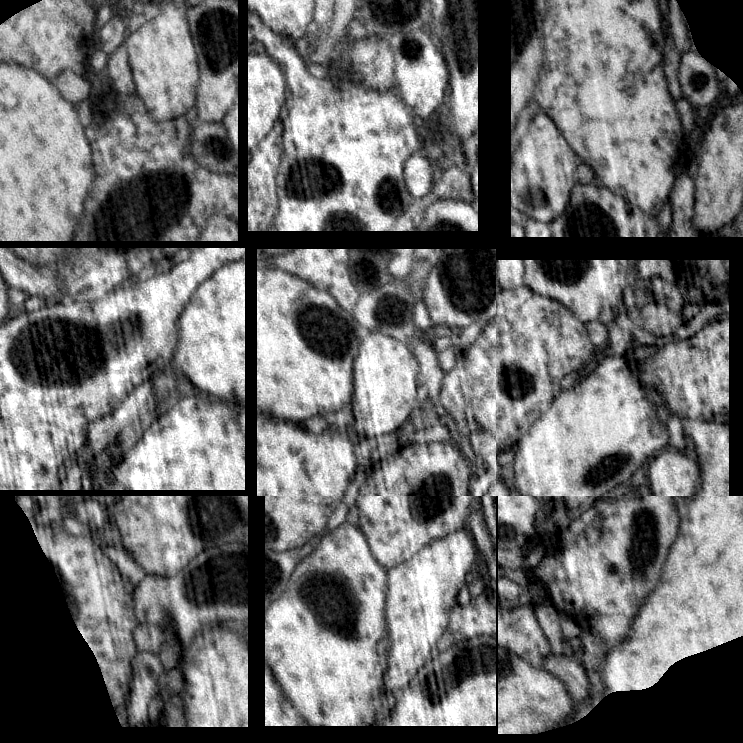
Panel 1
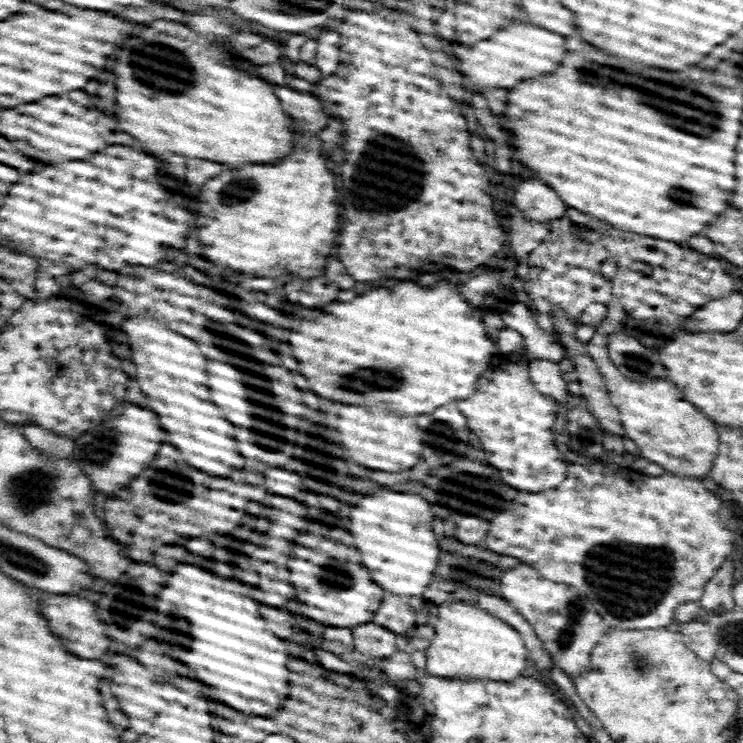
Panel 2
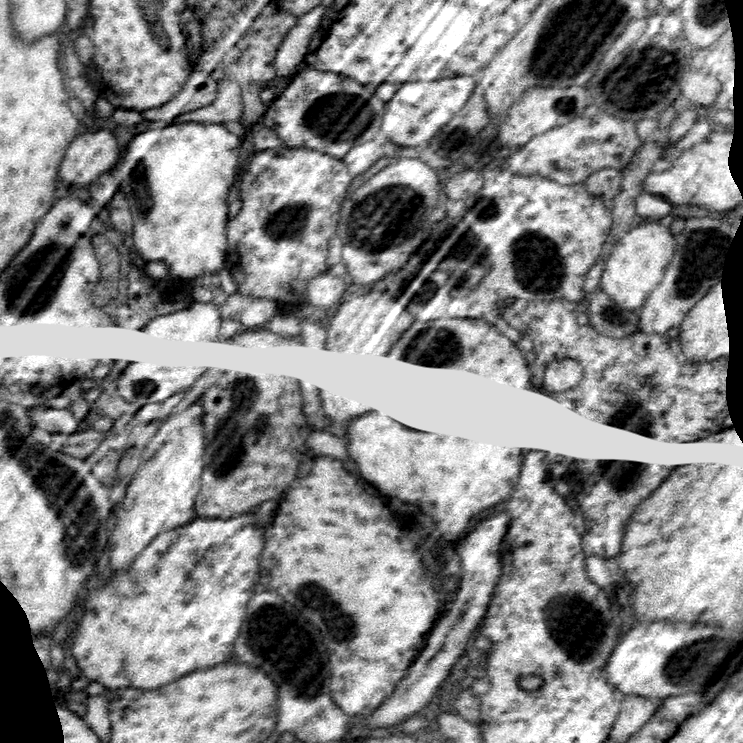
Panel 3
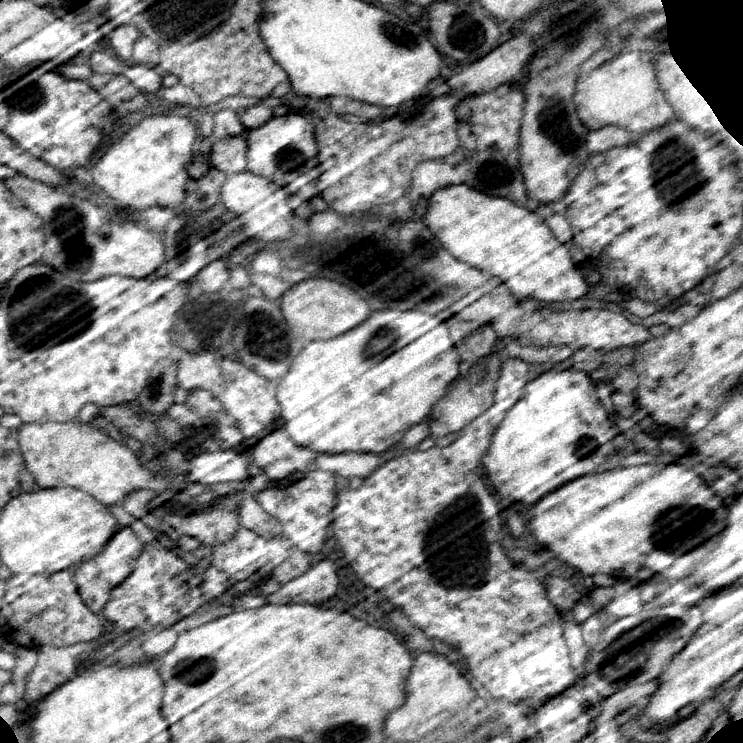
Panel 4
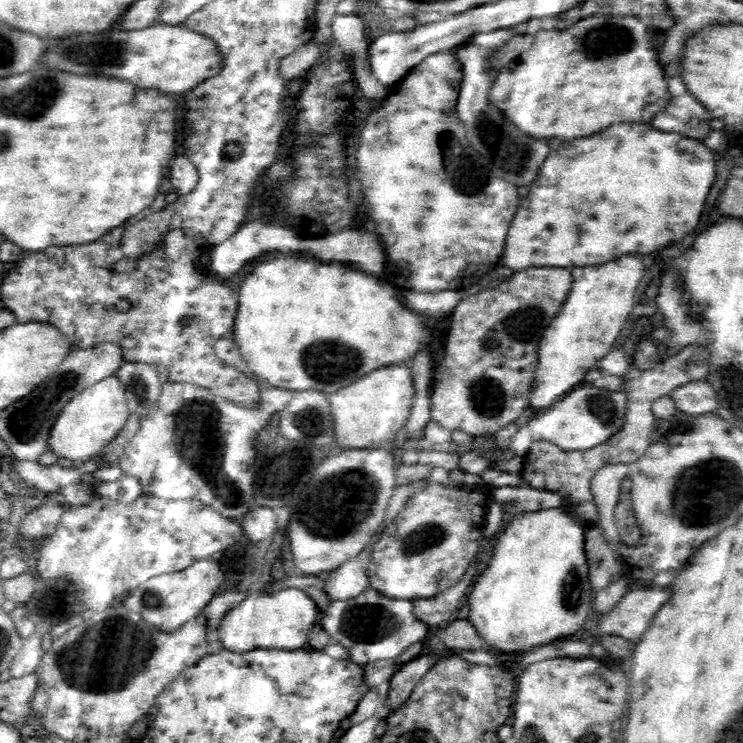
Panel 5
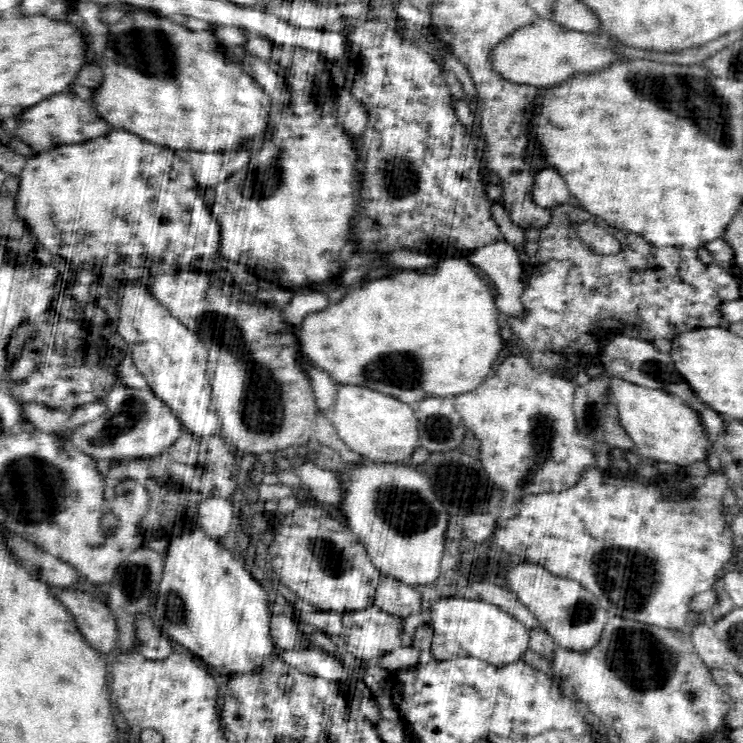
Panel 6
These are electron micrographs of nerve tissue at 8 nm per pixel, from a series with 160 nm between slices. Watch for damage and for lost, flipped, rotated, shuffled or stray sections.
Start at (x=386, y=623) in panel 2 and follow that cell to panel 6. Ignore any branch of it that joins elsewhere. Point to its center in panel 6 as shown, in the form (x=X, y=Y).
(x=400, y=600)

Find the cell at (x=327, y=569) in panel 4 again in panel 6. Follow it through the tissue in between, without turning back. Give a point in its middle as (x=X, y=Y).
(x=550, y=191)

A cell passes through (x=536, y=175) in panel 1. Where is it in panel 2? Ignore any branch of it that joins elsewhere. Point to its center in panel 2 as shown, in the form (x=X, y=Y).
(x=470, y=644)

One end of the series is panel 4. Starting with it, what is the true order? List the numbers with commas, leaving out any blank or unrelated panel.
4, 2, 6, 5, 3, 1

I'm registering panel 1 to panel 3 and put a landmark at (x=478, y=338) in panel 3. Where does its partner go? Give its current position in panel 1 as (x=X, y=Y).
(x=316, y=292)

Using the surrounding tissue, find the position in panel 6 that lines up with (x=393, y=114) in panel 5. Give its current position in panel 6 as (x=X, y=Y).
(x=349, y=114)

